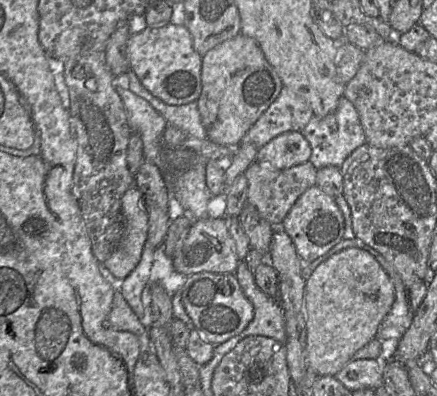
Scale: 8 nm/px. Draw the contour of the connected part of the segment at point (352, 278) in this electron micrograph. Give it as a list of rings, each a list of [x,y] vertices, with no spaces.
[[[346,248],[337,254],[334,254],[326,261],[318,265],[313,270],[310,276],[305,280],[304,287],[304,300],[306,308],[306,351],[305,361],[307,369],[312,369],[319,376],[335,376],[349,361],[353,359],[353,355],[365,346],[373,338],[376,338],[376,334],[381,326],[381,323],[385,316],[389,313],[394,300],[395,289],[394,285],[389,278],[388,274],[384,271],[381,265],[374,259],[374,257],[365,250],[360,248]]]

